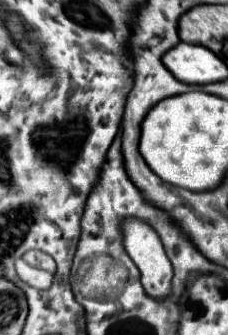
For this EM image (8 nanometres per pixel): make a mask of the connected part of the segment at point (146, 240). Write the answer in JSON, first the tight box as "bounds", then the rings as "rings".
{"bounds":[123,219,173,297],"rings":[[[143,219],[123,221],[123,247],[141,271],[141,283],[151,297],[167,297],[171,289],[173,267],[163,251],[157,231]]]}

